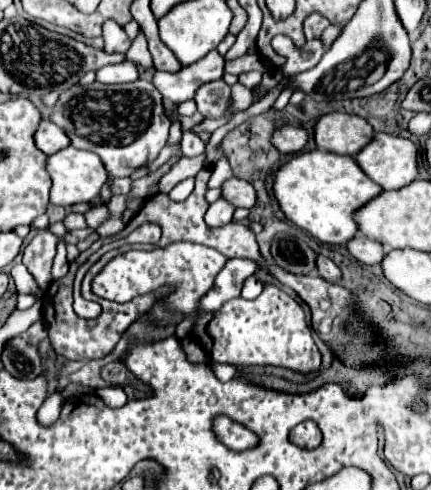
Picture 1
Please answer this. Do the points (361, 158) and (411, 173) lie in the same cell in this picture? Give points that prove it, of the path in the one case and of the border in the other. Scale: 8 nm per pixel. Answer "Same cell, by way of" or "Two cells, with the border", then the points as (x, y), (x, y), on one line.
Same cell, by way of (398, 163)

